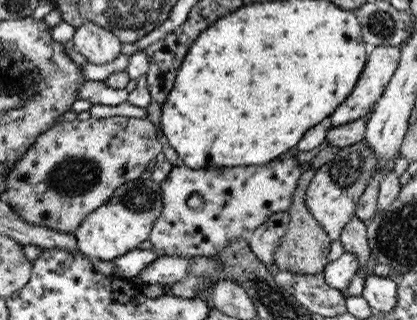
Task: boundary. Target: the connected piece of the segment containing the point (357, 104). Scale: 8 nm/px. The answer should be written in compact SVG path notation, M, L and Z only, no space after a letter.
M392 45L370 48L365 67L353 91L337 107L337 111L330 115L331 127L339 127L369 115L397 69L401 57L400 48Z

